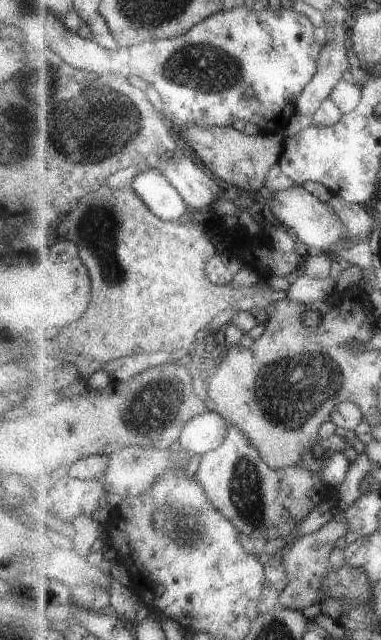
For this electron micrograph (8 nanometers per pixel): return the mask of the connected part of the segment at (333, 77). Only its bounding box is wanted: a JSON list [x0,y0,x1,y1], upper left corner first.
[297,27,349,116]

